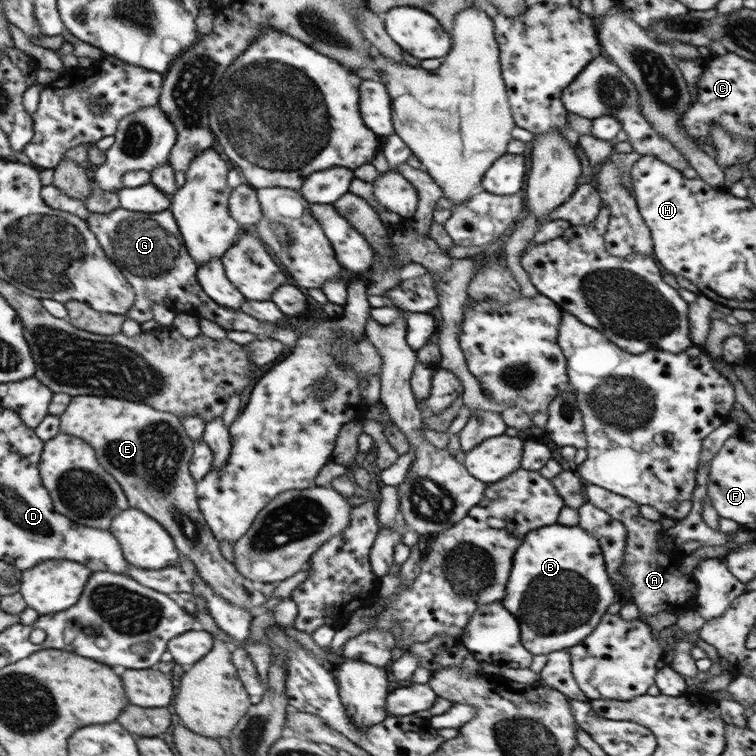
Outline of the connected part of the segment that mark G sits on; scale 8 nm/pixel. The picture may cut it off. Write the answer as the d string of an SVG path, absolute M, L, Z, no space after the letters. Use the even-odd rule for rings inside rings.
M118 207L106 214L90 212L86 221L103 252L114 261L126 281L133 287L135 306L127 312L129 323L142 324L152 320L151 306L164 305L174 313L187 313L193 317L216 322L224 330L242 330L256 336L279 341L291 350L298 344L299 332L289 326L276 326L260 322L245 312L214 302L197 280L197 264L188 254L176 220L169 209L156 214L134 212Z

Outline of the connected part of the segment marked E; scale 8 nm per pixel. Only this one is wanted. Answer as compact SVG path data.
M80 395L71 397L66 410L59 416L59 432L74 435L90 443L102 468L109 472L124 490L129 506L141 510L159 522L173 538L181 556L191 560L203 581L213 588L212 592L224 600L249 610L252 614L260 613L260 606L268 602L261 591L254 589L254 581L244 578L228 559L224 558L219 547L219 540L214 536L205 521L198 504L196 483L189 471L194 443L187 435L182 420L170 412L156 410L142 402L132 402L124 398L106 398L102 396Z

